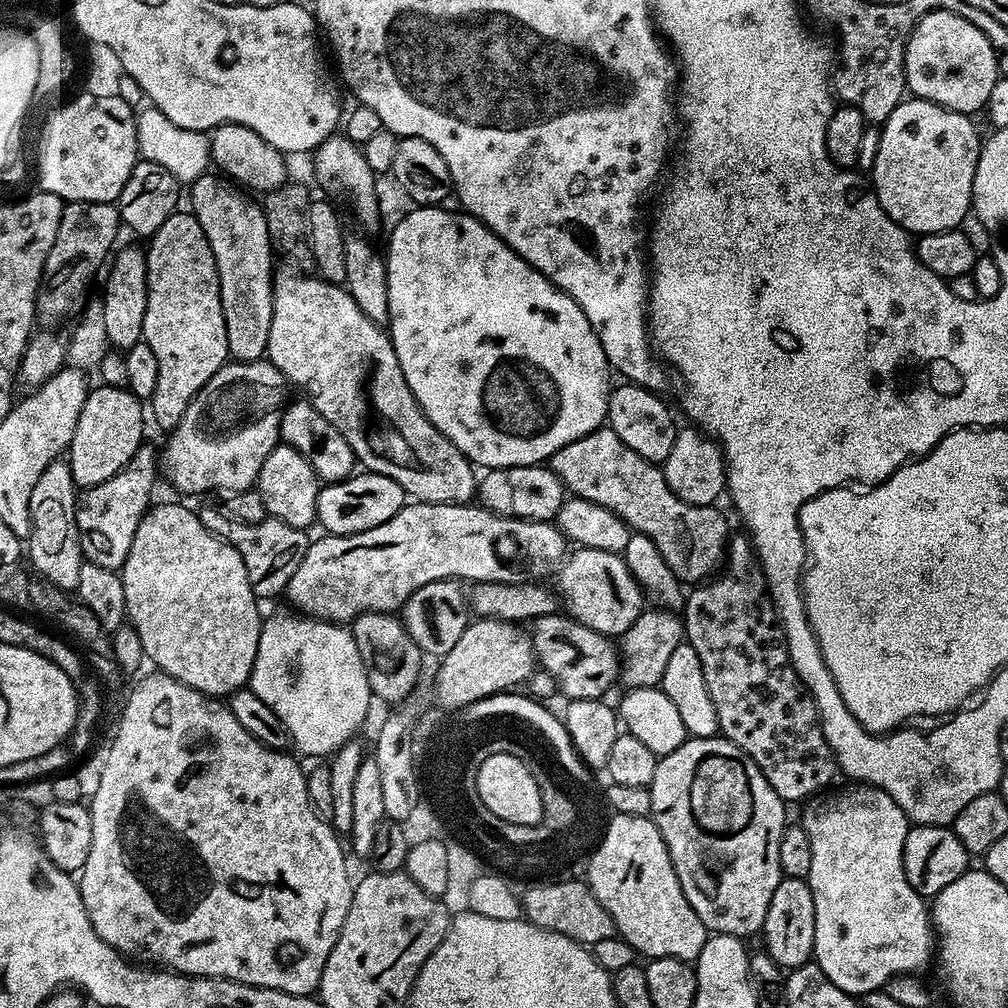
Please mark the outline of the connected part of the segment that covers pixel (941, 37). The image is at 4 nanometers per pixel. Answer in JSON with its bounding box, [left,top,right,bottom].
[904,12,1001,114]

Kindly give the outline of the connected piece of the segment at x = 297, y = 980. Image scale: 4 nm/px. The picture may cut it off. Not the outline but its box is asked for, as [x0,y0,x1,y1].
[78,675,354,996]

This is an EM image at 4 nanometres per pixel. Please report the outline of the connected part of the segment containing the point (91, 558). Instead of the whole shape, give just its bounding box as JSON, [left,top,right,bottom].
[77,444,158,570]

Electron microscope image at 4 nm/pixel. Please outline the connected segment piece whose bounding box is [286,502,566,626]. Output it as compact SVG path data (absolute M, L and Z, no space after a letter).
M419 502L405 503L402 510L398 510L398 514L394 514L394 518L390 518L390 522L386 522L382 526L374 526L374 530L362 530L362 534L350 534L349 536L330 536L321 535L321 540L313 539L308 546L306 558L302 558L302 566L298 566L298 570L294 574L294 578L290 578L286 589L286 597L293 604L297 613L310 616L313 620L327 620L330 624L347 625L349 622L361 616L363 612L391 612L403 609L404 604L410 597L422 586L426 586L430 582L438 582L439 580L455 580L475 582L502 582L503 584L527 584L529 582L539 581L544 575L551 573L560 567L566 555L566 541L564 535L560 533L555 523L546 520L519 520L518 518L510 518L509 516L499 516L488 511L483 506L475 506L472 508L471 503L466 504L421 504Z

